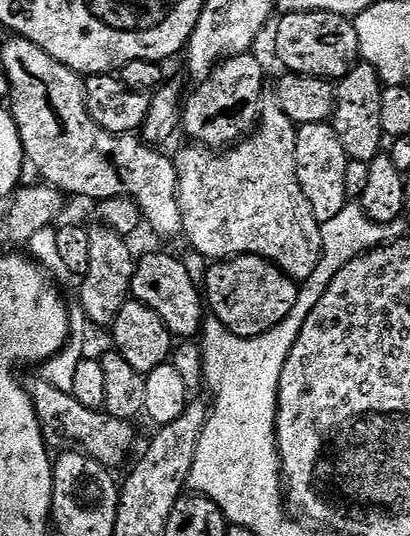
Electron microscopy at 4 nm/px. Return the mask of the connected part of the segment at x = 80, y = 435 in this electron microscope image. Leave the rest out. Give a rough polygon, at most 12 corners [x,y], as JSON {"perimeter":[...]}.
{"perimeter":[[41,377],[26,386],[49,449],[129,462],[129,420],[86,409]]}

